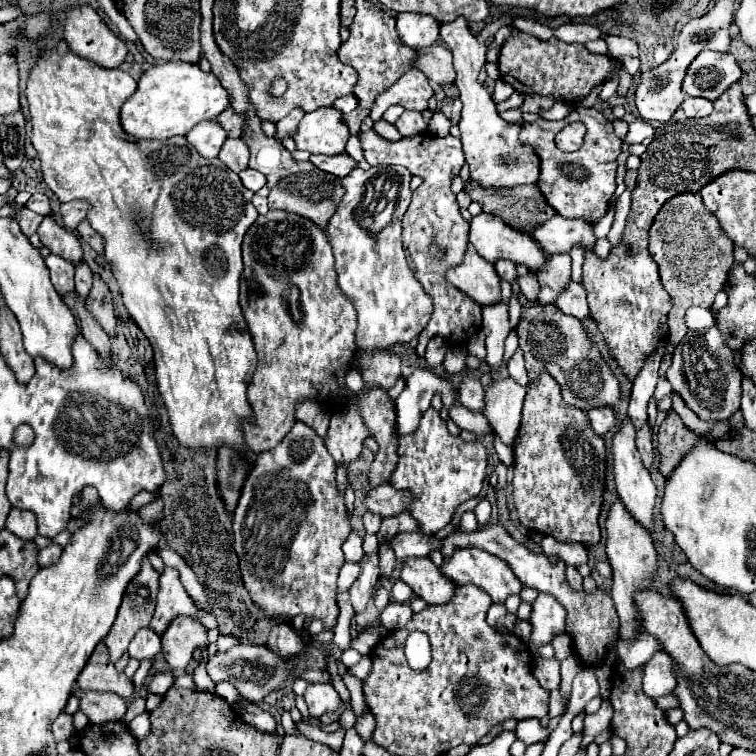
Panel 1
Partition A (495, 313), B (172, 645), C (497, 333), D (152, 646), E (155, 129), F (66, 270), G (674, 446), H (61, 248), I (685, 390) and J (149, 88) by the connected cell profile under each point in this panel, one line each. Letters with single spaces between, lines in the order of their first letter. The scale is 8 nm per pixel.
A C
B
D
E J
F
G
H
I

